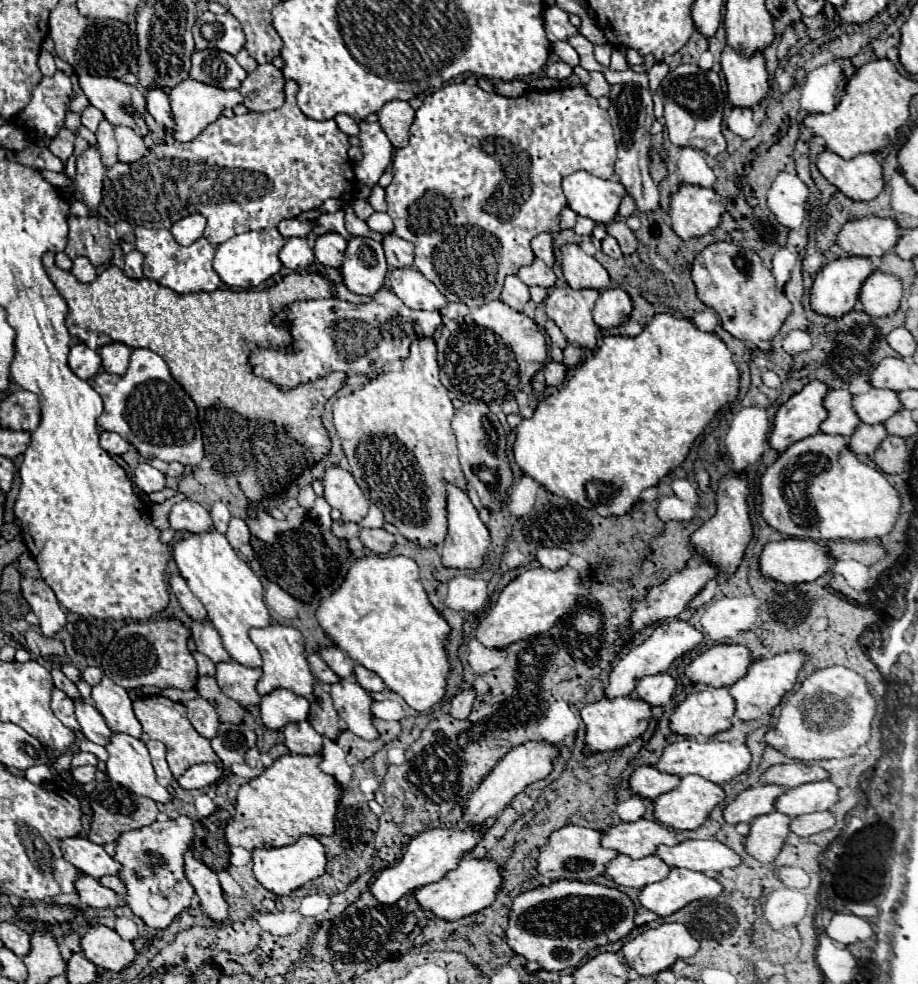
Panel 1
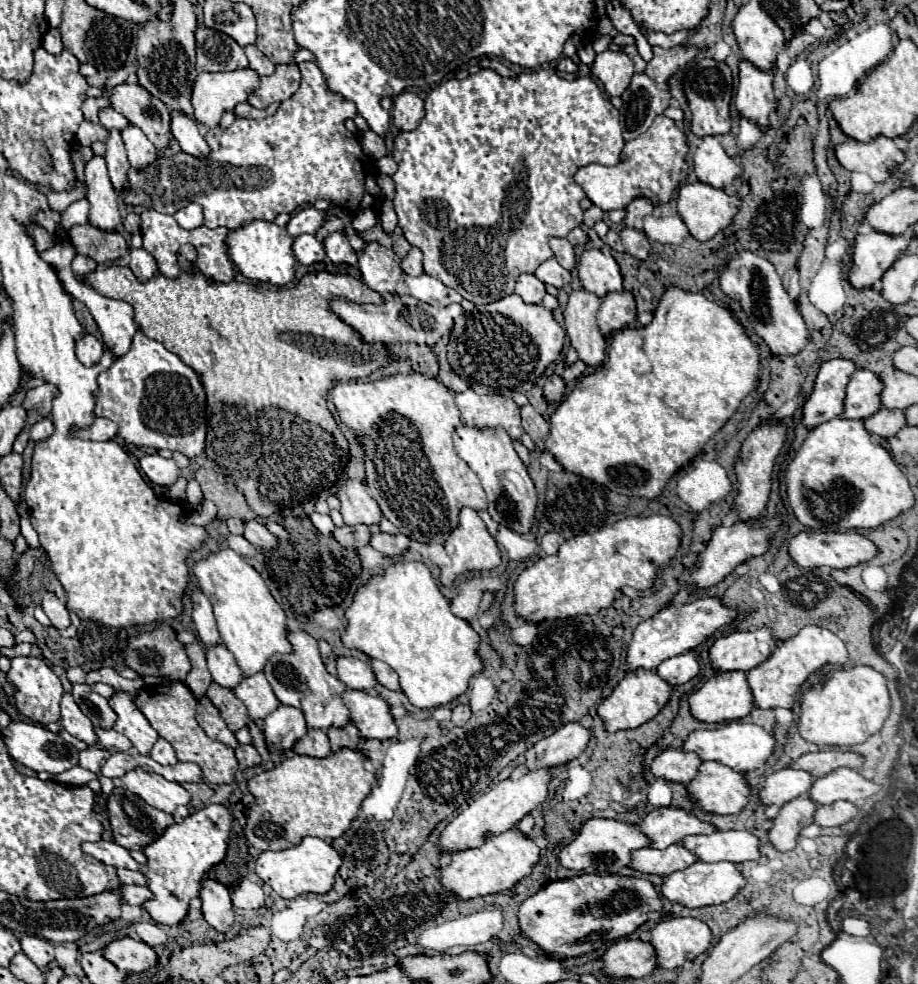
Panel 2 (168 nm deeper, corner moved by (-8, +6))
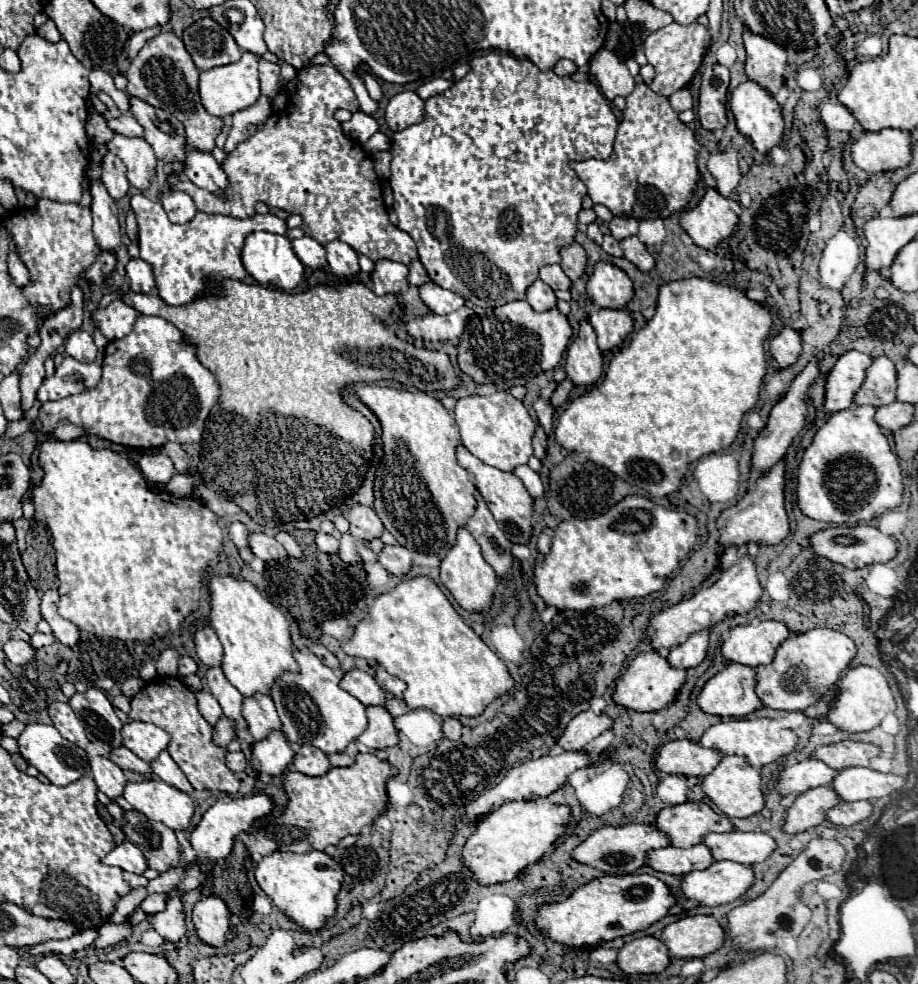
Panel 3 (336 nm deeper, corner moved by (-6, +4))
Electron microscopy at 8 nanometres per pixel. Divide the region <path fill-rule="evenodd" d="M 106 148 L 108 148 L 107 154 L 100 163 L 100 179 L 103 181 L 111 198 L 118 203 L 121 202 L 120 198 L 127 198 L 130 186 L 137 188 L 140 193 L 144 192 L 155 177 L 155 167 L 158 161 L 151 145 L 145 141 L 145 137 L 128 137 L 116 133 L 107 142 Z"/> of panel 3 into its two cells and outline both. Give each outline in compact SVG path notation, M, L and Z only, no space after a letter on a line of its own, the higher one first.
M116 133L107 142L106 148L127 167L129 185L137 188L140 193L144 192L155 177L158 161L145 137L128 137Z
M107 151L100 163L101 177L107 193L116 202L121 202L120 198L127 198L127 192L130 189L129 180L127 180L127 167L117 155Z

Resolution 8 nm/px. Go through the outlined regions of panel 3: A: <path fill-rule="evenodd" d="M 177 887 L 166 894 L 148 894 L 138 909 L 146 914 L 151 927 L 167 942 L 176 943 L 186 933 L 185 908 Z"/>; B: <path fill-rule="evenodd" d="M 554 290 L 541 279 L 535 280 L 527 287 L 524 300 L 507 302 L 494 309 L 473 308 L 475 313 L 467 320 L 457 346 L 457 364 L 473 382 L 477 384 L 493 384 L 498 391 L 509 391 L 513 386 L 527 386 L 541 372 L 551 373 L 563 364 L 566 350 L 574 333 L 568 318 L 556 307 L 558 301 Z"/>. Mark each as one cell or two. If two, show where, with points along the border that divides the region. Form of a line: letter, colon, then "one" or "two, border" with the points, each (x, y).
A: two, border (165, 894), (165, 904), (162, 910), (148, 916)
B: two, border (524, 298), (537, 311), (555, 307)

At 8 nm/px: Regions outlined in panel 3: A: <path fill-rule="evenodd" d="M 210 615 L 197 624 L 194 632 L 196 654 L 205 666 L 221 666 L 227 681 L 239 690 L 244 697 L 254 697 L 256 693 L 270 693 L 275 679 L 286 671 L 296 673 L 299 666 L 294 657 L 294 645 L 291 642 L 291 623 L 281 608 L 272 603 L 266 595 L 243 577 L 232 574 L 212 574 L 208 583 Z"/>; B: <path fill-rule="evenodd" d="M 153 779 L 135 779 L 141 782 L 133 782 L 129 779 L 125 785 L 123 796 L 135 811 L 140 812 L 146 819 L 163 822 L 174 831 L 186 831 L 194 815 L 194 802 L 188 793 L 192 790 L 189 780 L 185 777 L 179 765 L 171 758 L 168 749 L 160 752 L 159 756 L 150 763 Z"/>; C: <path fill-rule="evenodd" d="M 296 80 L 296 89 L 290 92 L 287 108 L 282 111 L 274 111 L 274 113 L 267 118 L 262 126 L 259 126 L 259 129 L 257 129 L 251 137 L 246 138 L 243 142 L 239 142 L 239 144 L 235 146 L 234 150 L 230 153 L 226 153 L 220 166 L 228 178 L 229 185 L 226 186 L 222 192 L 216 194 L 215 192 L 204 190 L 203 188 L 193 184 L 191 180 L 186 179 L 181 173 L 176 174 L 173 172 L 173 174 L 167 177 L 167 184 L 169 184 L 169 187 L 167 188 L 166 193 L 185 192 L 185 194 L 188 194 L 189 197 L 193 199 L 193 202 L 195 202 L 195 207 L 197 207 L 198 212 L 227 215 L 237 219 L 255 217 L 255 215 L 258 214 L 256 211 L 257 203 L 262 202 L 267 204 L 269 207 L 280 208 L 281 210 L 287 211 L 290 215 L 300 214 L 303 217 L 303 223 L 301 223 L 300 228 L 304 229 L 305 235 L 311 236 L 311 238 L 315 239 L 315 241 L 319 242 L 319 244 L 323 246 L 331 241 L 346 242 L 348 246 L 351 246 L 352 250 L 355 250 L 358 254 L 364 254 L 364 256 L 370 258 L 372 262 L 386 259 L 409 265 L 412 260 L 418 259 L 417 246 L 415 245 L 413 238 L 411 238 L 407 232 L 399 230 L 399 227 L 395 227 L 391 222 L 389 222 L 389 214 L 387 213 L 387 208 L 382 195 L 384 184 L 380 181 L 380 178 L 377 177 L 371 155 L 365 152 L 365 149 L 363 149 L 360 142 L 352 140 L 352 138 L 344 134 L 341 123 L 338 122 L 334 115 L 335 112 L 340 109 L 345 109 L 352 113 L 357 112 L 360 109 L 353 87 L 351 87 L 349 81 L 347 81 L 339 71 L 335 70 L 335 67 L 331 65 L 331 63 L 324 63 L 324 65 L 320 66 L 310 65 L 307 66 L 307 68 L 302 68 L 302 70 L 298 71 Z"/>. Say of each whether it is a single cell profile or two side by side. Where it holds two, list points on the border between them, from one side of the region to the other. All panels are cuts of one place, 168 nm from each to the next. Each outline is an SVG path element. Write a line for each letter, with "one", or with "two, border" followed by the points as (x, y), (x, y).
A: two, border (208, 619), (222, 647), (221, 664)
B: two, border (154, 777), (157, 776), (187, 793)
C: one

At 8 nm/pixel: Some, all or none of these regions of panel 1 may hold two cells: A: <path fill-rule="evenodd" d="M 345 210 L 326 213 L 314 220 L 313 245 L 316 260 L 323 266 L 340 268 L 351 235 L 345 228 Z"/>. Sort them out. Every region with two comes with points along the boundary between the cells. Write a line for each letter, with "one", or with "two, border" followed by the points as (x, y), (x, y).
A: two, border (313, 238), (326, 231), (336, 231), (347, 240)

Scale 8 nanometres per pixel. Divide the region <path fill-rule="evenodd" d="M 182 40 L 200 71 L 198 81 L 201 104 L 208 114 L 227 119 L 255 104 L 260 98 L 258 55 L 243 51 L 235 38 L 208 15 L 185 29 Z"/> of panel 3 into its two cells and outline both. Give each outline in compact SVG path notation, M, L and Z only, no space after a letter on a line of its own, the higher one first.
M208 15L185 29L182 40L199 71L233 64L244 54L228 30Z
M244 51L240 60L233 62L233 64L200 71L198 91L203 108L208 114L216 118L225 120L230 118L235 112L249 108L260 98L258 55Z

